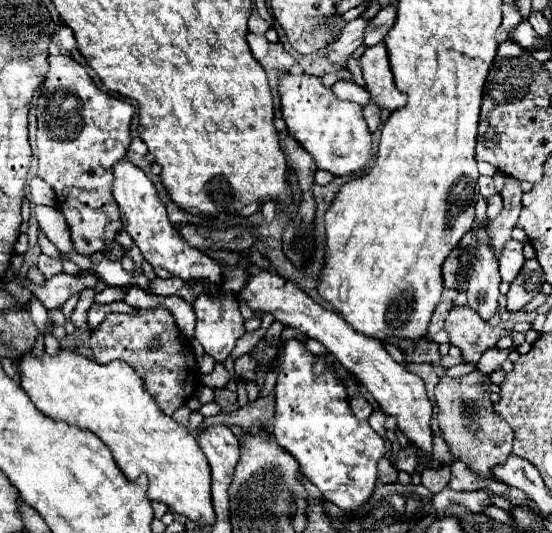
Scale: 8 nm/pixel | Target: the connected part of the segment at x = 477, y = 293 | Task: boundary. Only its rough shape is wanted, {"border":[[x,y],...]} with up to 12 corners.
{"border":[[473,224],[477,254],[467,288],[483,320],[497,312],[499,262],[487,228]]}

